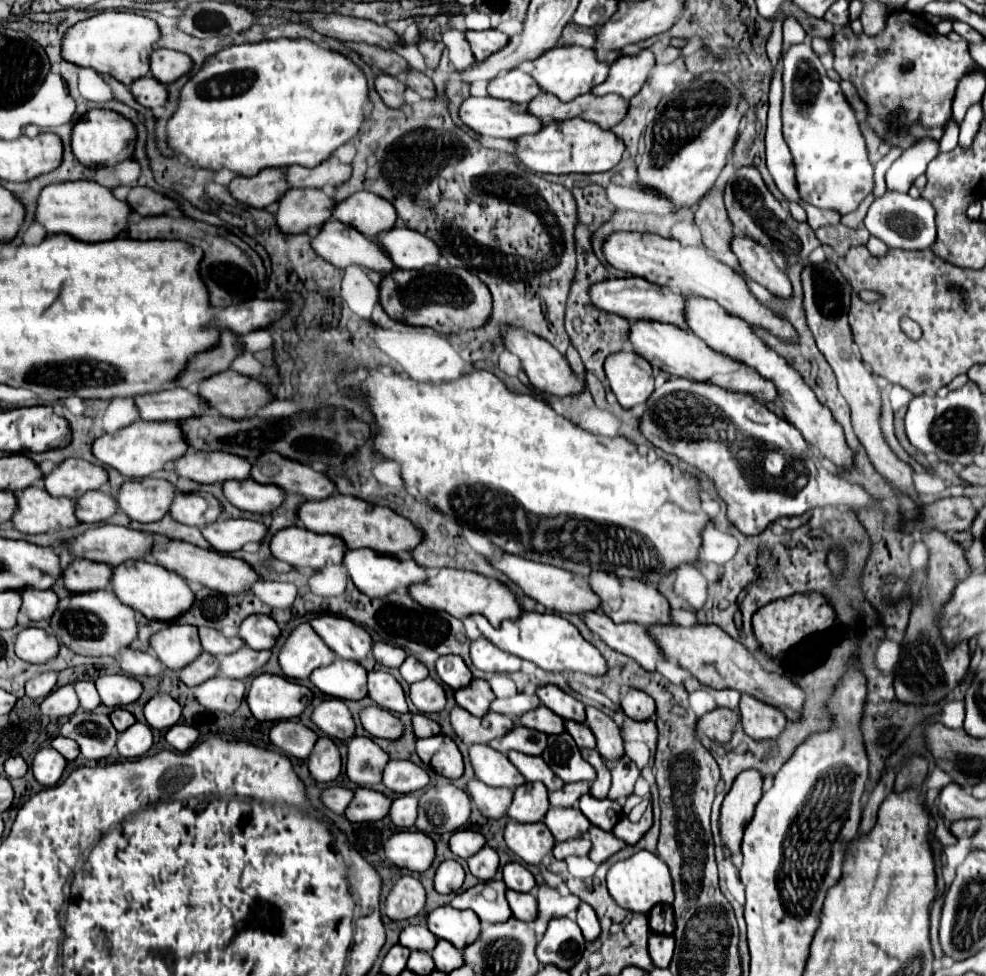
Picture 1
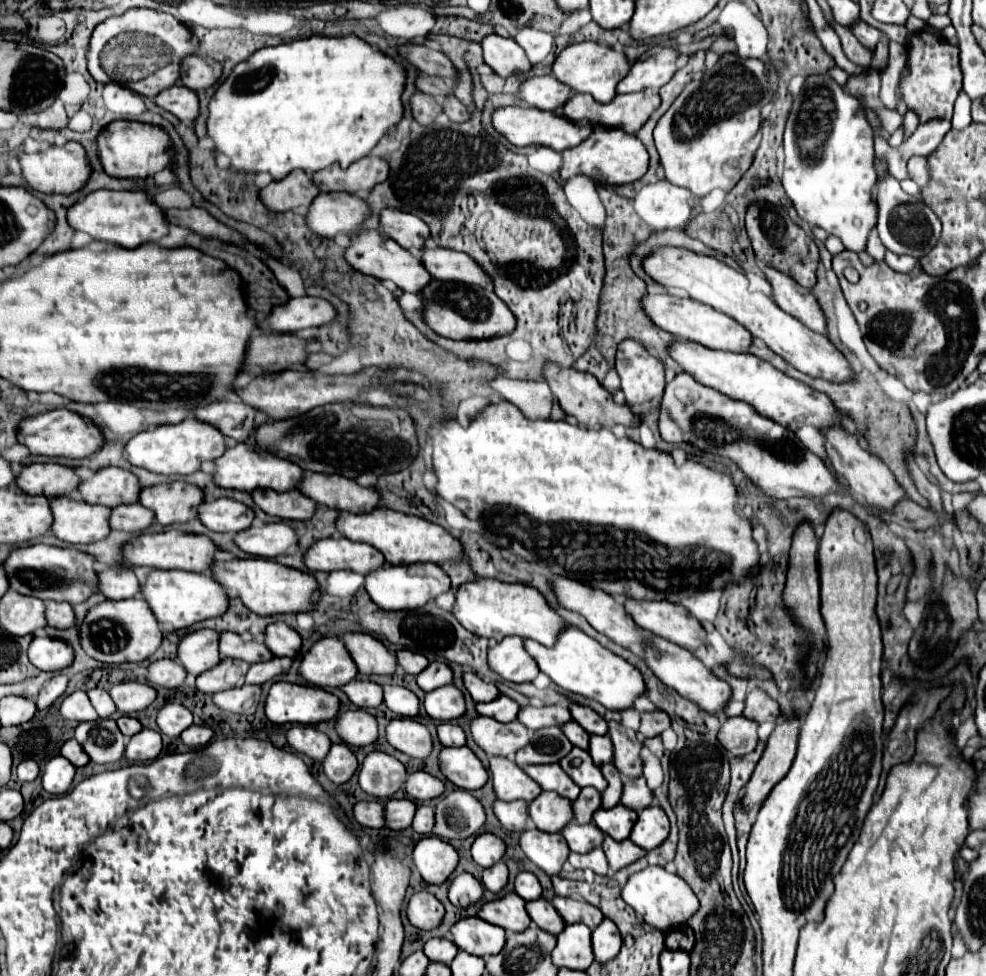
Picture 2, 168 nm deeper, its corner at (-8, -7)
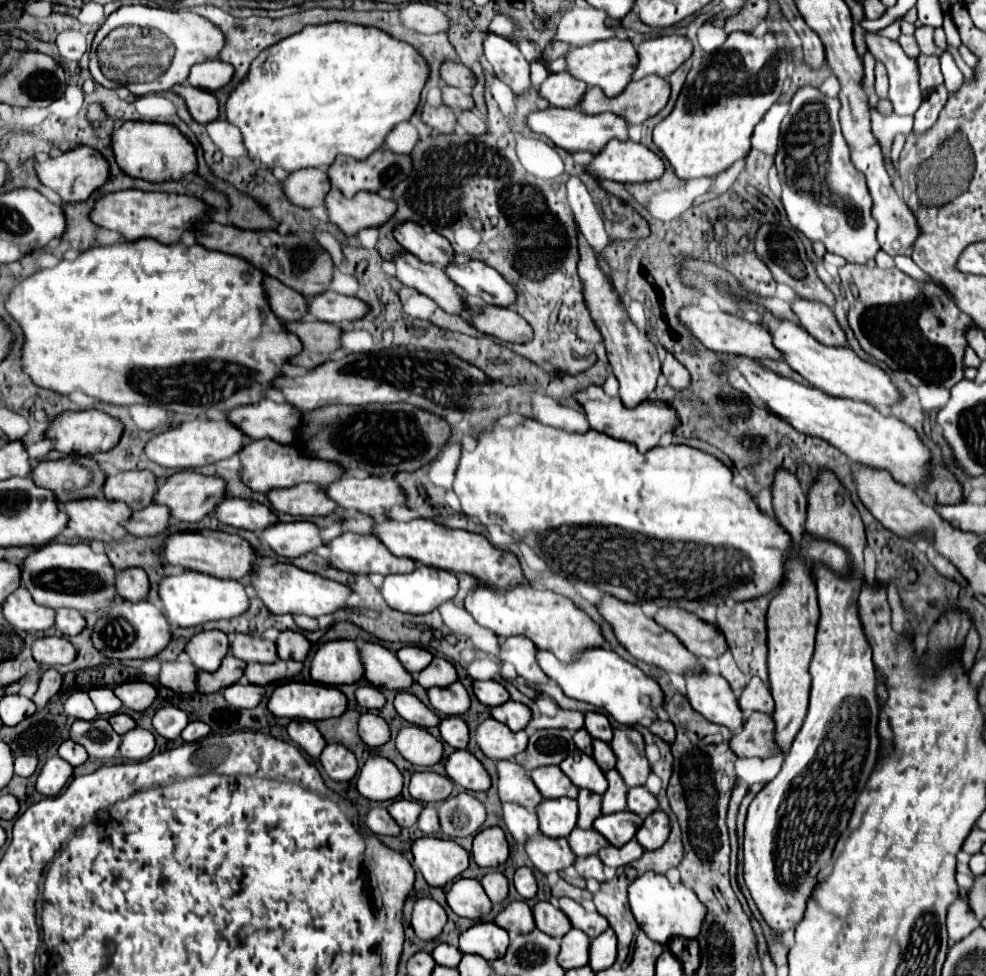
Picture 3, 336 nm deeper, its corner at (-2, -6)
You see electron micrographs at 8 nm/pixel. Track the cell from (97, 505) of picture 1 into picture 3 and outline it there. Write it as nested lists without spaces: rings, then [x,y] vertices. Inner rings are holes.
[[[149,504],[143,510],[133,512],[125,522],[123,528],[133,536],[155,536],[169,526],[167,506]]]

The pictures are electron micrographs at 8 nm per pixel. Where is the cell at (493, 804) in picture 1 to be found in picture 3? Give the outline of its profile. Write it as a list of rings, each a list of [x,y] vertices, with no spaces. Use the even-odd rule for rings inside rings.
[[[503,804],[503,822],[517,842],[525,842],[531,834],[539,832],[535,810],[527,810],[519,804]]]

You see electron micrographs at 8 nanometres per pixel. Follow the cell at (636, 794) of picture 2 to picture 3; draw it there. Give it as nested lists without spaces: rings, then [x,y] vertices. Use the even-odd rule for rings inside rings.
[[[633,786],[627,792],[627,810],[645,818],[657,808],[657,798],[645,786]]]

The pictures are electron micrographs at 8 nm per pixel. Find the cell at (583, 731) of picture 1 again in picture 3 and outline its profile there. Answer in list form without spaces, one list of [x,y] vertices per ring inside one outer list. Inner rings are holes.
[[[593,740],[593,758],[601,770],[615,768],[615,754],[613,754],[611,746],[603,740]]]

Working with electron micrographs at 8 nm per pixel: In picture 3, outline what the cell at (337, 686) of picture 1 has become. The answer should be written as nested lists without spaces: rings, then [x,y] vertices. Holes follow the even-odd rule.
[[[359,686],[355,690],[355,698],[357,698],[357,704],[367,710],[379,710],[385,704],[385,696],[381,694],[381,690],[373,686]]]

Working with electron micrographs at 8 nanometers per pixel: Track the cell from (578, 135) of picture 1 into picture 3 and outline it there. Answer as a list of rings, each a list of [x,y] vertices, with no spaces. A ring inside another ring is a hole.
[[[613,138],[611,142],[607,142],[607,146],[593,156],[593,160],[585,166],[585,170],[595,178],[595,180],[615,180],[621,184],[633,184],[633,182],[647,182],[647,180],[655,180],[663,174],[665,166],[663,160],[651,152],[647,146],[633,142],[633,140],[617,140]]]

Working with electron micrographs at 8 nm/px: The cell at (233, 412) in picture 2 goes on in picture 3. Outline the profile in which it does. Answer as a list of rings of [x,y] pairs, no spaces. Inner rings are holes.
[[[273,400],[237,406],[225,412],[225,416],[247,438],[271,438],[279,444],[291,444],[295,440],[293,428],[301,422],[301,416],[291,406],[277,404]]]

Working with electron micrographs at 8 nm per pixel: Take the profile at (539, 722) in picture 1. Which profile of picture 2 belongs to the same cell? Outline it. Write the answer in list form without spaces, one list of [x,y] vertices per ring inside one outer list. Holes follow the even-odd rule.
[[[575,721],[563,725],[561,729],[563,729],[563,733],[567,735],[567,739],[569,739],[575,747],[581,747],[581,749],[585,749],[585,751],[589,749],[589,733],[587,733],[585,729],[581,729]]]

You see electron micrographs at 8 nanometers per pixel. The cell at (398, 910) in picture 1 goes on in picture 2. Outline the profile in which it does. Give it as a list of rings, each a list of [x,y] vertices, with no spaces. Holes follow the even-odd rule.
[[[427,891],[415,893],[407,905],[407,917],[417,929],[429,931],[439,927],[443,921],[443,915],[445,915],[443,905],[437,901],[435,895]]]

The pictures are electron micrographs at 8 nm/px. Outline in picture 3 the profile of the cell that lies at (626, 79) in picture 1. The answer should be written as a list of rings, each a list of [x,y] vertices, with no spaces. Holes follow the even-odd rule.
[[[679,34],[645,40],[637,48],[639,62],[637,62],[631,78],[641,80],[647,74],[667,78],[691,56],[691,52],[693,52],[691,42],[685,36],[679,36]]]

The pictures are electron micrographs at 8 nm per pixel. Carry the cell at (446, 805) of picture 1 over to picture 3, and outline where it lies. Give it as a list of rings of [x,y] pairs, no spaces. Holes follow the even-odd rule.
[[[467,792],[451,794],[437,806],[441,834],[447,838],[457,836],[471,836],[485,822],[485,806]]]

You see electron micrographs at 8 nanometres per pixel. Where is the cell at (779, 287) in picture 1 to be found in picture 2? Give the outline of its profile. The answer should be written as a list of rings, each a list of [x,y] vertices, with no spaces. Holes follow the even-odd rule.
[[[763,267],[773,293],[775,293],[775,303],[795,319],[799,319],[805,327],[809,327],[815,333],[827,335],[827,323],[825,323],[825,313],[821,311],[815,295],[801,287],[797,281],[793,281],[789,275],[783,275],[781,271],[773,267]]]

